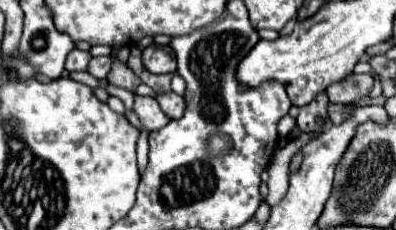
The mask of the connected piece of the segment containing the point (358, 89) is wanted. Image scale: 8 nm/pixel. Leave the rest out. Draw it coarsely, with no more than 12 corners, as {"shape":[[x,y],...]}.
{"shape":[[346,74],[326,88],[330,102],[362,100],[372,90],[370,74]]}

